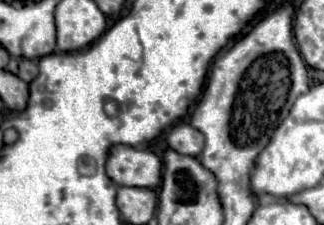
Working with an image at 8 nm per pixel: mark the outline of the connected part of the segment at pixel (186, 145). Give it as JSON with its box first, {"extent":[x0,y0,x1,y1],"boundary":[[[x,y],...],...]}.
{"extent":[167,123,205,157],"boundary":[[[179,123],[171,129],[167,143],[171,149],[175,149],[179,153],[187,153],[187,155],[197,157],[205,145],[205,137],[201,131],[197,131],[189,123]]]}

